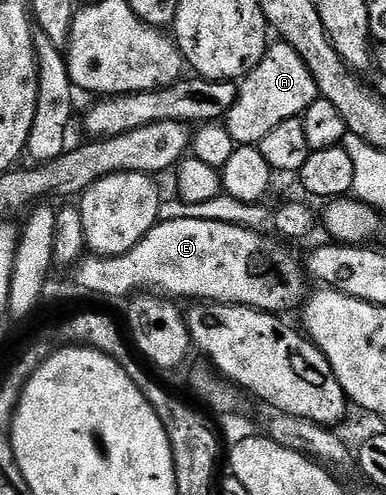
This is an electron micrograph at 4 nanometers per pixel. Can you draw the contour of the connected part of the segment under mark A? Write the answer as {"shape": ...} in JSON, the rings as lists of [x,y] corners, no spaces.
{"shape":[[[274,42],[267,47],[261,62],[241,81],[236,92],[236,103],[224,117],[224,127],[235,145],[258,146],[282,123],[299,119],[317,99],[318,87],[300,54],[296,54],[292,46]]]}

